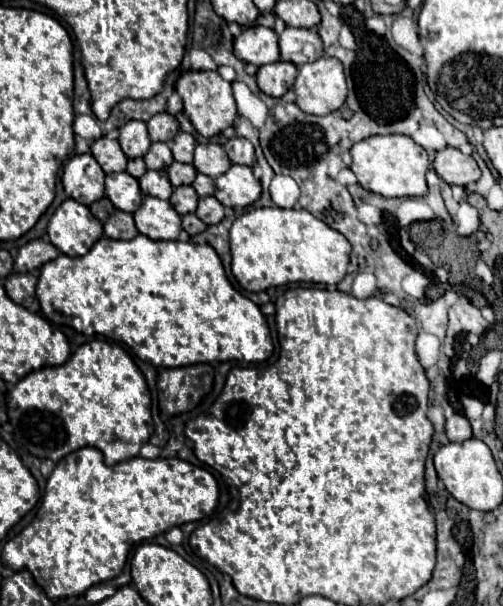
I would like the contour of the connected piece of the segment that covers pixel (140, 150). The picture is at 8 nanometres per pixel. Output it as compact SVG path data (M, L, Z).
M129 120L127 124L123 124L119 128L121 136L119 136L119 144L123 148L123 152L127 154L127 158L139 158L145 156L145 152L151 146L149 134L147 134L147 124L141 120Z

